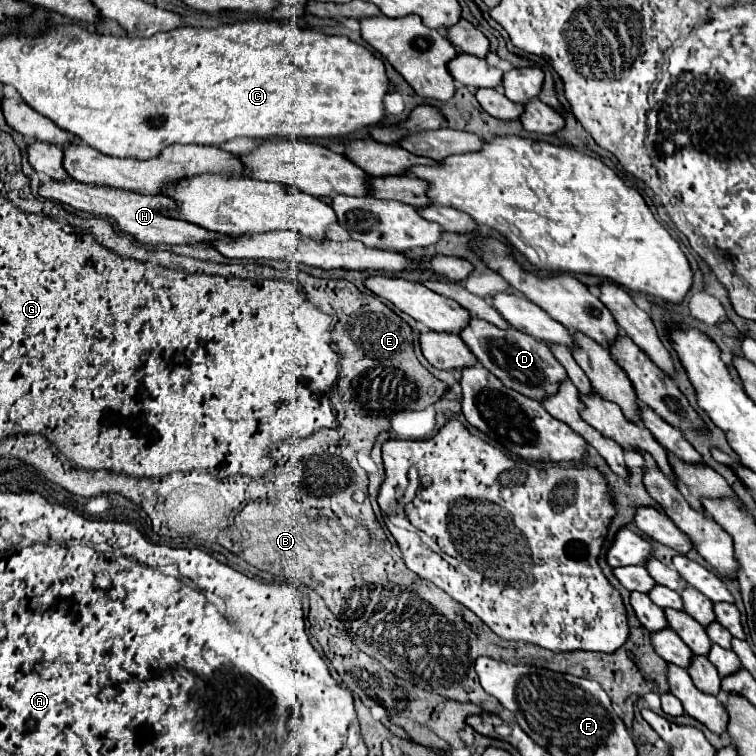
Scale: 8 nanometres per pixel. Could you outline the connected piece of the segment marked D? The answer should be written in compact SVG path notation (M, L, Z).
M473 316L467 328L463 328L461 338L491 374L495 374L507 388L519 390L527 398L543 402L545 398L557 394L561 382L567 380L567 372L561 366L561 362L553 356L551 348L545 342L539 342L515 328L501 330Z

